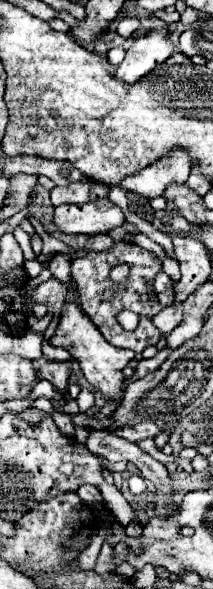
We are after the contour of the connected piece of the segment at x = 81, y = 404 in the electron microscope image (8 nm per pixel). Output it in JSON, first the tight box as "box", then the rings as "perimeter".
{"box":[76,388,94,413],"perimeter":[[[83,388],[81,389],[76,401],[80,412],[85,413],[94,405],[94,394],[88,389]]]}

